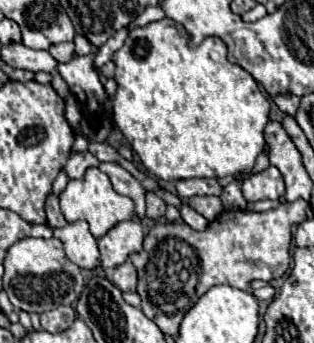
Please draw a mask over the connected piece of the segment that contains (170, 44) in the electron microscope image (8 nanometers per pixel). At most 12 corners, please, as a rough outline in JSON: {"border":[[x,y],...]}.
{"border":[[170,19],[114,53],[114,123],[162,181],[250,171],[270,101]]}

